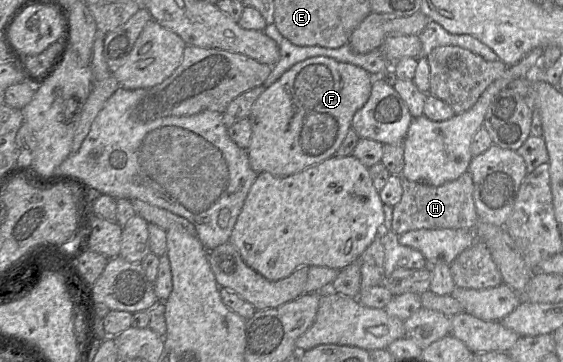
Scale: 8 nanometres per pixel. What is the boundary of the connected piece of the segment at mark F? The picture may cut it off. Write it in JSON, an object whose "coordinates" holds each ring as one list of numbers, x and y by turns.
{"coordinates":[[314,56,294,64,257,98,249,120,252,137,247,149,251,168,257,173,268,172,278,177,297,174,332,156,340,147,354,114,367,102,374,76,365,69,327,56]]}

